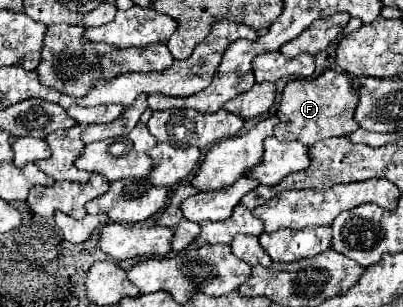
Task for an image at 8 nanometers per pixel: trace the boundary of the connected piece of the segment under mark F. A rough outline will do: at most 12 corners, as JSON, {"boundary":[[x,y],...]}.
{"boundary":[[325,70],[289,80],[275,138],[315,142],[359,128],[357,84]]}

